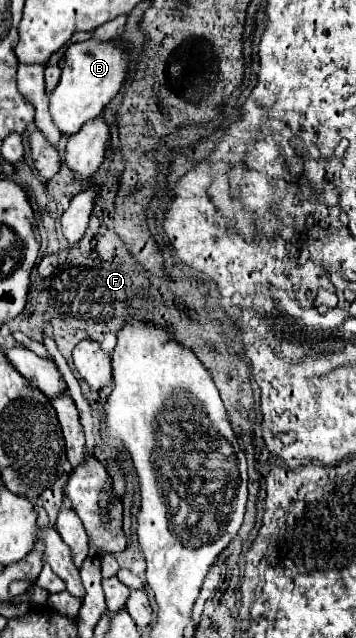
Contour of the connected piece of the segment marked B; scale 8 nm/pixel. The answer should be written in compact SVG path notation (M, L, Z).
M88 39L84 43L70 45L64 53L64 69L60 83L50 93L50 117L52 123L60 129L60 133L74 135L86 121L96 119L110 103L110 99L120 91L126 67L128 59L118 43L98 43L94 39Z

